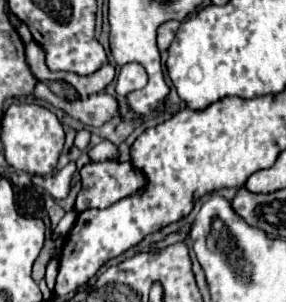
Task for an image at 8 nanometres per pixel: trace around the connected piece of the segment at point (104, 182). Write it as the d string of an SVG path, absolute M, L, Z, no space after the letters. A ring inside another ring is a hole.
M88 163L80 171L82 191L76 199L76 213L98 207L106 209L112 203L132 197L148 185L146 175L132 163Z

